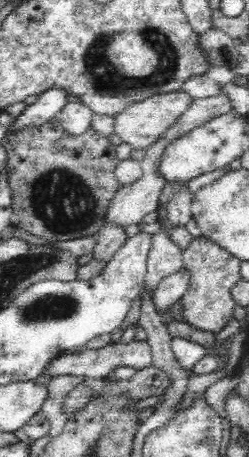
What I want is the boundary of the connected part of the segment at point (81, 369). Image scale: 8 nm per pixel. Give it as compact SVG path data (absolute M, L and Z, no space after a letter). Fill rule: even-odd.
M134 340L134 342L118 342L118 344L110 344L106 348L100 350L84 350L84 352L74 352L74 354L66 354L66 356L58 356L50 362L50 366L46 368L48 376L82 376L82 378L108 378L110 372L118 370L118 368L134 368L134 370L144 370L148 366L152 366L154 360L154 352L150 342L142 342L142 340Z

